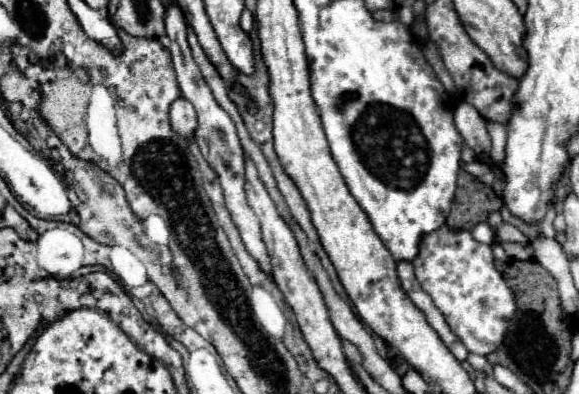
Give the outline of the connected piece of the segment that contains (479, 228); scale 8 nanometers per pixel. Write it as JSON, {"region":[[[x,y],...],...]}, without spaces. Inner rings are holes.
{"region":[[[478,223],[478,225],[472,229],[472,235],[474,235],[474,239],[476,239],[476,241],[486,243],[486,245],[492,245],[492,243],[496,243],[496,241],[498,241],[496,233],[492,231],[492,227],[490,227],[488,223]]]}

